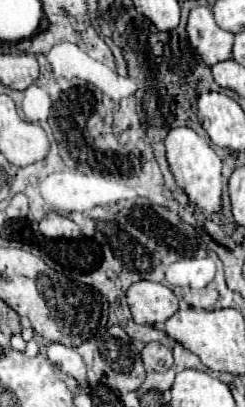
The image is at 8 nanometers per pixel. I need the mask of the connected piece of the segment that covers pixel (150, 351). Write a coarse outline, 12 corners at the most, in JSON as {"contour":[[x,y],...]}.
{"contour":[[149,342],[141,358],[155,372],[173,366],[173,352],[161,342]]}

